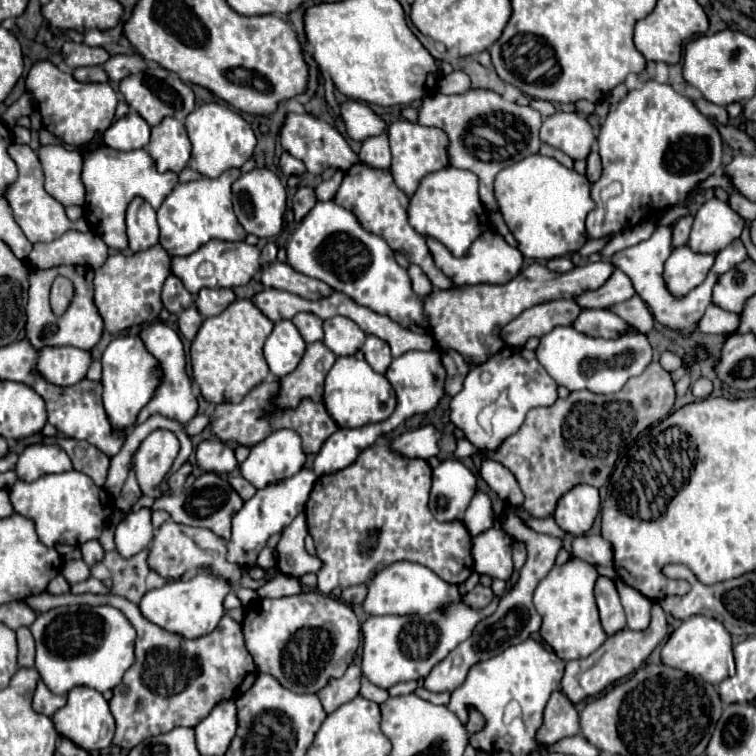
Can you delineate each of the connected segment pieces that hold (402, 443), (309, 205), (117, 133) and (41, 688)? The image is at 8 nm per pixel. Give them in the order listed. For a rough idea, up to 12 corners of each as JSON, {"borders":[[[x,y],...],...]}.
{"borders":[[[422,426],[390,440],[398,454],[428,460],[440,432]],[[298,188],[292,198],[296,222],[316,204],[312,188]],[[128,112],[104,132],[124,152],[144,148],[150,126]],[[42,680],[34,692],[34,710],[52,716],[66,696],[52,694]]]}

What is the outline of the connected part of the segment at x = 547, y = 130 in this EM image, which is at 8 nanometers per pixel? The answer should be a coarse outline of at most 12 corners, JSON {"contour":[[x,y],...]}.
{"contour":[[576,112],[544,120],[540,140],[572,160],[586,160],[594,142]]}

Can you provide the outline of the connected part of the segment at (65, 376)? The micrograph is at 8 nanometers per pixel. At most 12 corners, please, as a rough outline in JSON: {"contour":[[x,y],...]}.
{"contour":[[44,346],[36,370],[56,386],[80,382],[90,350]]}

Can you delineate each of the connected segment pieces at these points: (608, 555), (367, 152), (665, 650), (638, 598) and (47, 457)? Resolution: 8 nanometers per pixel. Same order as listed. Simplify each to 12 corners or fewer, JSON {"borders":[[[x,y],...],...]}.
{"borders":[[[578,536],[574,558],[592,566],[612,566],[610,542],[602,536]],[[388,136],[364,140],[358,158],[370,168],[390,168]],[[686,618],[662,662],[710,684],[734,672],[722,622]],[[626,586],[616,588],[626,610],[630,630],[646,630],[652,600]],[[58,444],[28,446],[16,474],[34,482],[68,472],[72,462]]]}

